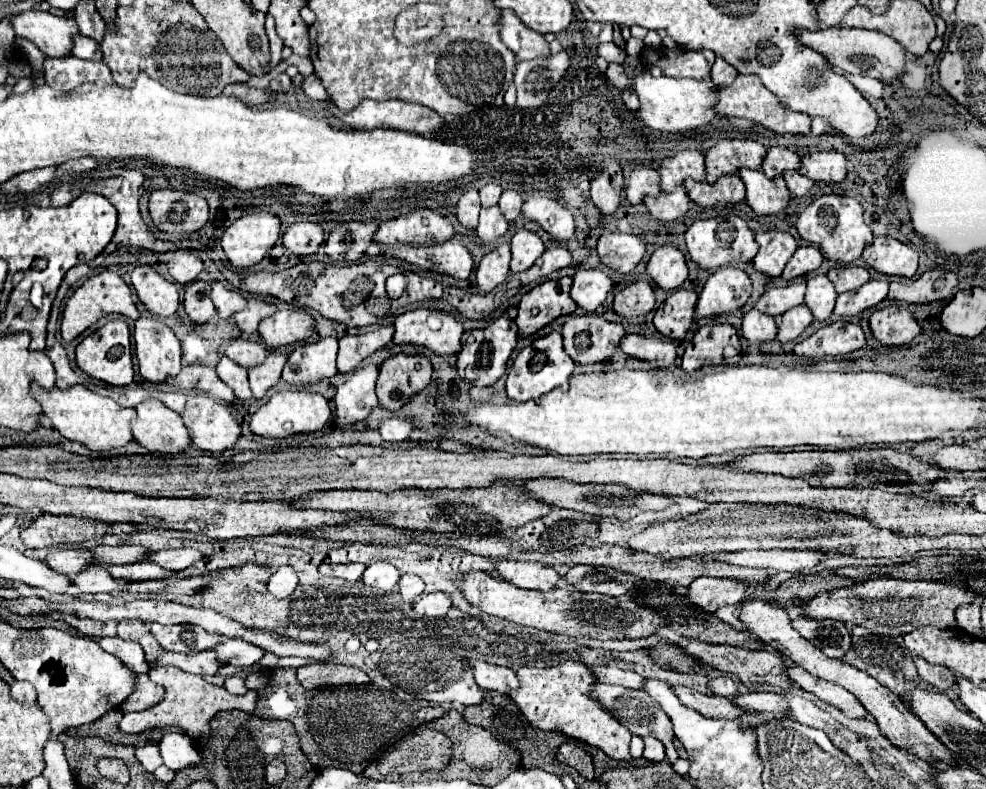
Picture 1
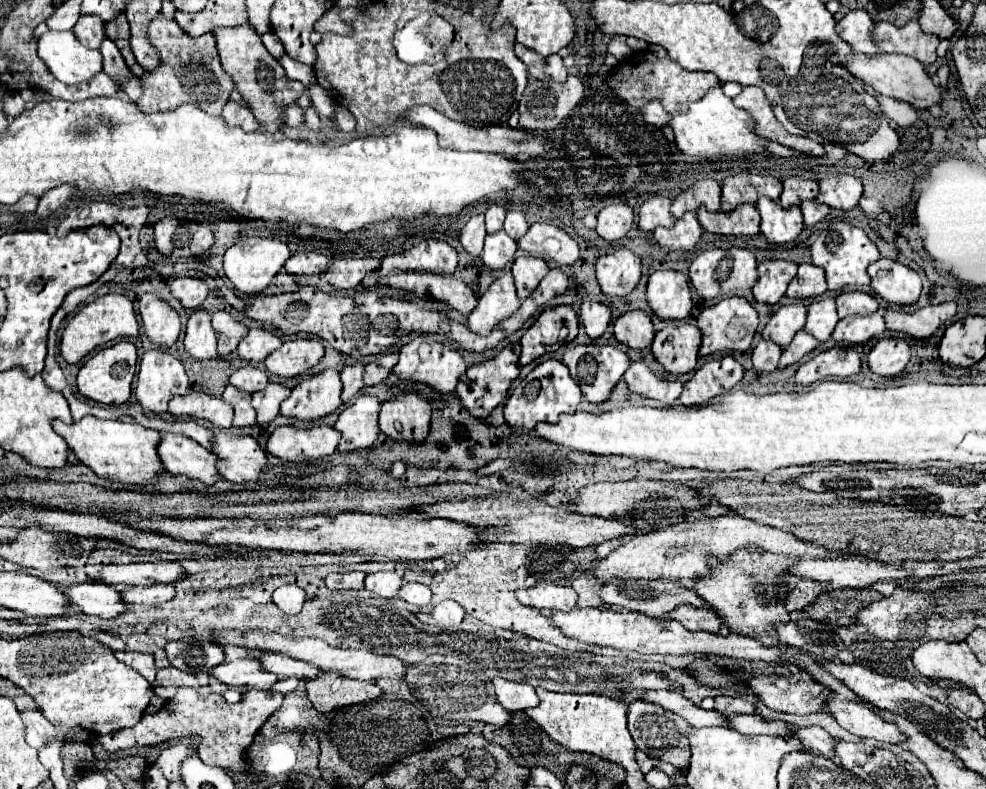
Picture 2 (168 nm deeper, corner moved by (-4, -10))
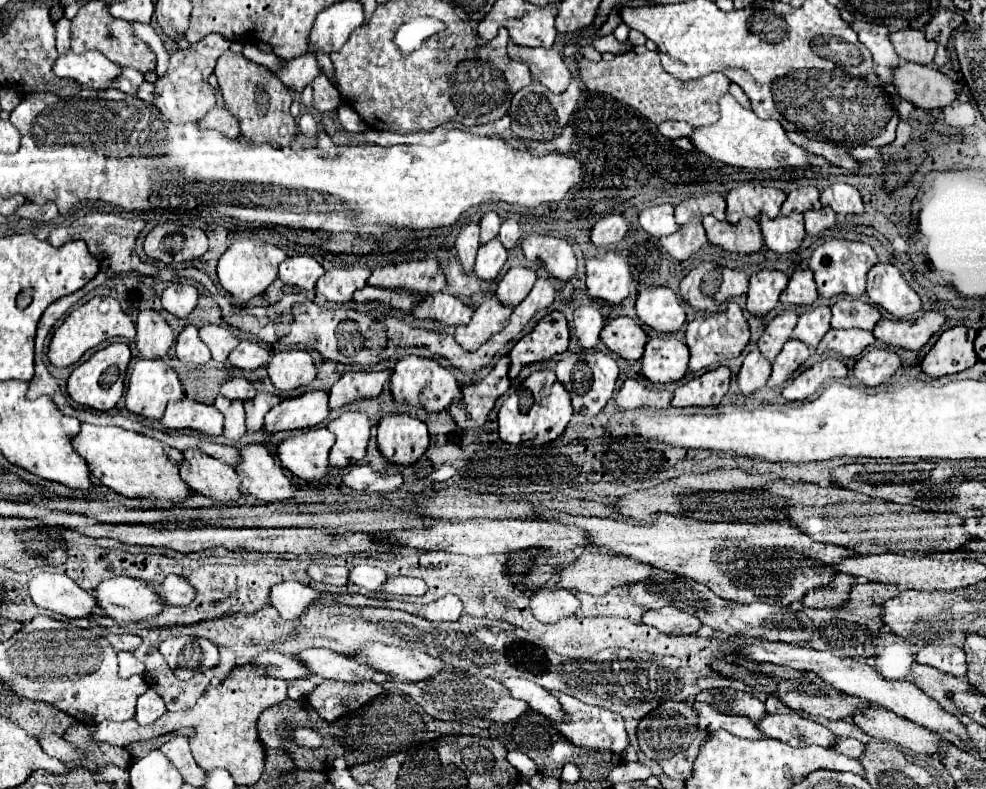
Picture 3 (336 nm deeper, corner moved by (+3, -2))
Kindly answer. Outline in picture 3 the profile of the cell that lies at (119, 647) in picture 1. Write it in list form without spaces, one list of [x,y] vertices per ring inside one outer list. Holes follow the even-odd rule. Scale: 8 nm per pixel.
[[[118,652],[120,660],[120,676],[130,678],[134,674],[144,674],[144,664],[132,652]]]

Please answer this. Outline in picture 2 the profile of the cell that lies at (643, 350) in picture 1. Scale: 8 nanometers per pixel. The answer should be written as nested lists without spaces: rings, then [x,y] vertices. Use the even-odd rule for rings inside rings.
[[[643,360],[631,362],[623,378],[629,384],[631,392],[641,394],[645,398],[653,398],[663,406],[675,406],[683,388],[679,380],[665,380],[653,370],[649,370],[649,366]]]

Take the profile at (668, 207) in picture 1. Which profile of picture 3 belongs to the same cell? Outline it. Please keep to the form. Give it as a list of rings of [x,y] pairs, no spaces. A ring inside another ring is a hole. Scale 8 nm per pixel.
[[[692,218],[692,222],[688,222],[688,226],[682,226],[676,234],[670,234],[668,238],[660,238],[660,244],[668,250],[672,258],[684,262],[692,254],[702,250],[708,244],[708,238],[702,220]]]

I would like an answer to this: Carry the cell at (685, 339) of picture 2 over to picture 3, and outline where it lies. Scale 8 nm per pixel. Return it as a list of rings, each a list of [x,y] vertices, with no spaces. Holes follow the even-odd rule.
[[[660,334],[646,344],[642,376],[654,384],[678,382],[688,372],[688,346],[674,334]]]

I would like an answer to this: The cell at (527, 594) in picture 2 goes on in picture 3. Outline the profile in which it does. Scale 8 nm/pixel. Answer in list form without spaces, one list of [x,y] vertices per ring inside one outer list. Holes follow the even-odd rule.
[[[542,588],[542,590],[534,592],[534,596],[530,600],[530,608],[532,608],[532,614],[540,622],[554,624],[562,618],[574,616],[576,610],[580,608],[580,600],[570,590]]]

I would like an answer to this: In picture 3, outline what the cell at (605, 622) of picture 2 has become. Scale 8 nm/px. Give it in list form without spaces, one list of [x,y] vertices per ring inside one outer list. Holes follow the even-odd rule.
[[[760,638],[752,640],[752,644],[748,644],[748,646],[742,646],[740,656],[746,656],[746,658],[756,660],[756,662],[772,662],[772,664],[780,664],[780,666],[790,666],[790,668],[802,670],[802,672],[814,672],[824,682],[832,684],[834,688],[842,690],[844,694],[852,694],[852,696],[858,696],[858,698],[872,702],[876,706],[888,708],[888,710],[892,710],[904,718],[910,718],[912,722],[916,722],[932,732],[950,732],[950,734],[958,736],[960,740],[966,740],[966,728],[960,724],[960,720],[956,716],[948,714],[946,710],[942,710],[936,700],[928,698],[914,684],[900,682],[900,680],[894,680],[894,682],[884,680],[878,672],[874,672],[868,666],[862,666],[860,662],[856,662],[852,658],[836,658],[830,652],[818,652],[818,650],[812,650],[806,646],[792,646],[792,644],[780,644],[780,642],[772,644],[772,642],[760,640]]]

